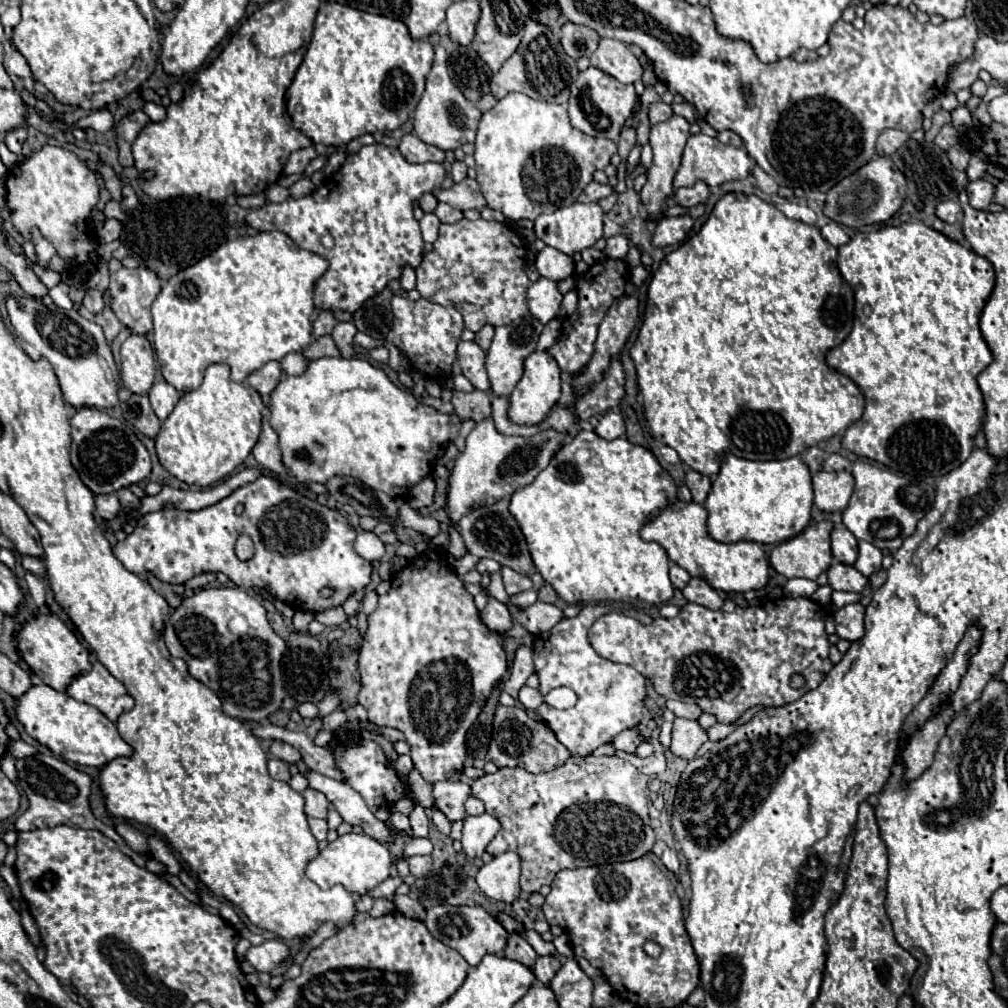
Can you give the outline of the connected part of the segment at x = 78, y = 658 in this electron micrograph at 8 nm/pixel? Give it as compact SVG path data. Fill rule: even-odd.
M37 616L35 620L27 622L23 630L17 634L17 648L21 658L29 664L31 672L37 674L47 686L65 692L67 684L81 676L83 672L91 672L89 650L77 640L77 636L57 618L57 616Z

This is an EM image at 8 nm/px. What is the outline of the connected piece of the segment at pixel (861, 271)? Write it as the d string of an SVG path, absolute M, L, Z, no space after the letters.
M919 220L905 222L901 226L883 226L881 230L869 232L869 234L857 232L849 244L839 246L837 266L839 266L841 276L847 280L847 284L855 292L855 324L853 324L853 330L847 336L847 340L827 354L827 364L831 368L835 368L837 372L849 376L861 388L861 392L865 394L865 402L867 402L863 416L847 428L841 444L843 444L843 448L855 452L857 456L865 456L875 462L881 462L887 468L891 468L893 472L901 472L903 476L917 476L917 478L931 476L933 480L937 480L937 478L945 476L947 472L959 468L959 464L963 464L963 460L967 460L967 456L971 456L975 436L979 434L979 430L983 428L983 422L985 422L985 402L983 402L983 394L977 384L977 376L993 362L993 354L981 336L979 318L981 318L983 306L987 304L987 300L993 292L995 270L987 258L961 246L959 242L947 238L945 234L925 226Z

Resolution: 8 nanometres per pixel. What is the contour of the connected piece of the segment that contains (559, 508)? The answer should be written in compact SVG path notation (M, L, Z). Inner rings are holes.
M581 430L557 452L557 456L535 478L533 484L517 490L511 496L509 510L525 534L535 568L565 602L625 602L633 608L651 608L669 602L675 588L669 580L669 558L665 548L657 542L645 542L639 532L675 500L677 486L661 468L653 452L629 442L625 436L603 440L595 432ZM579 450L591 452L591 458L585 466L579 466L575 460Z

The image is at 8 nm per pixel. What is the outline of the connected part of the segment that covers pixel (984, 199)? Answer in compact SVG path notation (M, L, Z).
M975 180L975 182L969 182L967 194L969 194L969 204L973 208L987 210L989 204L993 202L995 186L991 182L987 182L987 180Z

